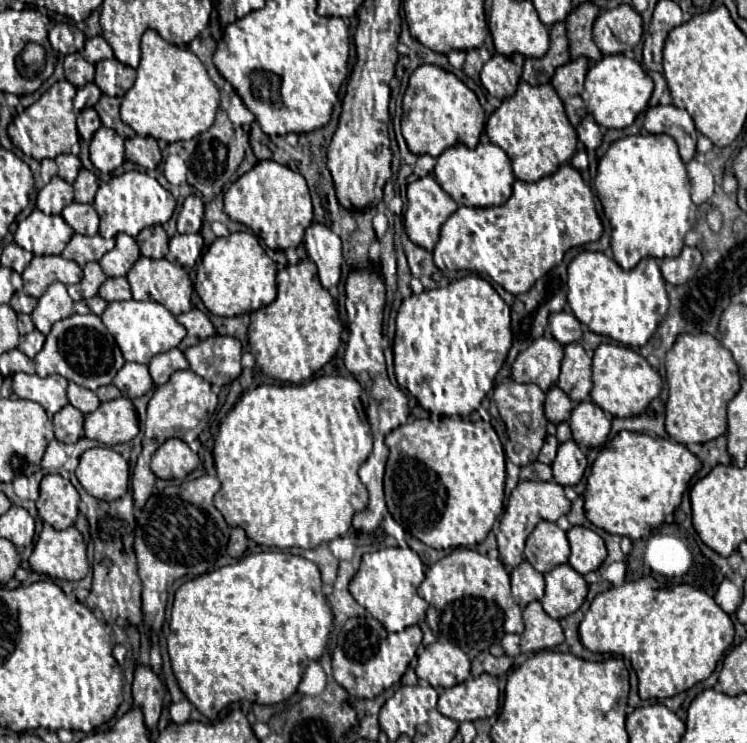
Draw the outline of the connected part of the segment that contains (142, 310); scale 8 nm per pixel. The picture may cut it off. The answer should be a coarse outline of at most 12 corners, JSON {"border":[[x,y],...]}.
{"border":[[113,301],[101,321],[125,361],[147,365],[185,337],[157,301]]}

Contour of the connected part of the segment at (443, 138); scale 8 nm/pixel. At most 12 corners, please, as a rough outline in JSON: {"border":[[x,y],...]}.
{"border":[[415,69],[401,131],[411,153],[475,149],[485,111],[453,73]]}

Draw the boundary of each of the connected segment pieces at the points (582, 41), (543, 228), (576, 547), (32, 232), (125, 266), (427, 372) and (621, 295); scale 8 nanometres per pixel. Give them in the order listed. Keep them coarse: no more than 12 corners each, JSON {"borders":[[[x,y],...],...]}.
{"borders":[[[583,3],[569,13],[565,27],[571,59],[597,63],[603,53],[591,33],[599,7]],[[565,163],[501,207],[459,207],[441,271],[527,293],[603,225]],[[571,527],[569,565],[577,573],[599,569],[607,557],[595,531]],[[35,209],[15,243],[33,255],[61,255],[73,229]],[[117,235],[117,245],[99,261],[107,277],[125,277],[139,259],[135,239]],[[479,275],[403,299],[397,383],[471,415],[507,359],[509,307]],[[583,251],[567,273],[573,315],[639,349],[667,315],[659,263],[623,271]]]}

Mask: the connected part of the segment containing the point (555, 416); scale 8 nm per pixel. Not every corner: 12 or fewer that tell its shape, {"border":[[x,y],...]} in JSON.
{"border":[[555,385],[547,391],[545,417],[559,425],[573,401]]}

